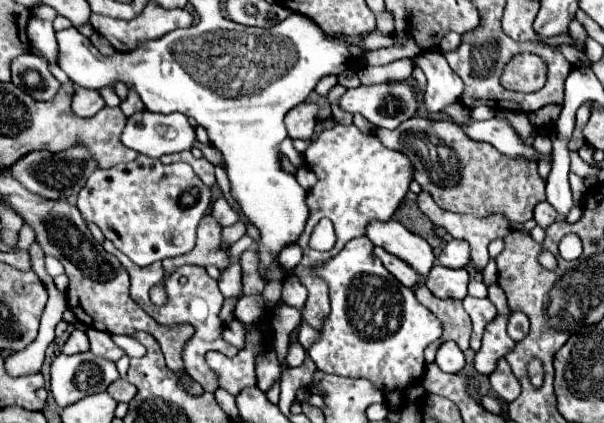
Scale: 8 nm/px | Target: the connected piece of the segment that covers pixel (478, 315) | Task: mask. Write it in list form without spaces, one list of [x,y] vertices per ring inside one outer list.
[[[469,295],[463,299],[463,307],[465,307],[465,311],[469,313],[469,317],[473,321],[471,349],[479,351],[483,329],[485,329],[487,323],[491,323],[497,317],[497,309],[489,299],[475,299],[475,297],[469,297]]]

